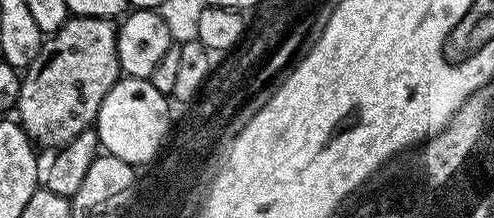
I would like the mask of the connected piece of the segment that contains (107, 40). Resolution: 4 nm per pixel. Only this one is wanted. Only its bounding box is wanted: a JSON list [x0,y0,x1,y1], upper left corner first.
[16,16,122,149]

